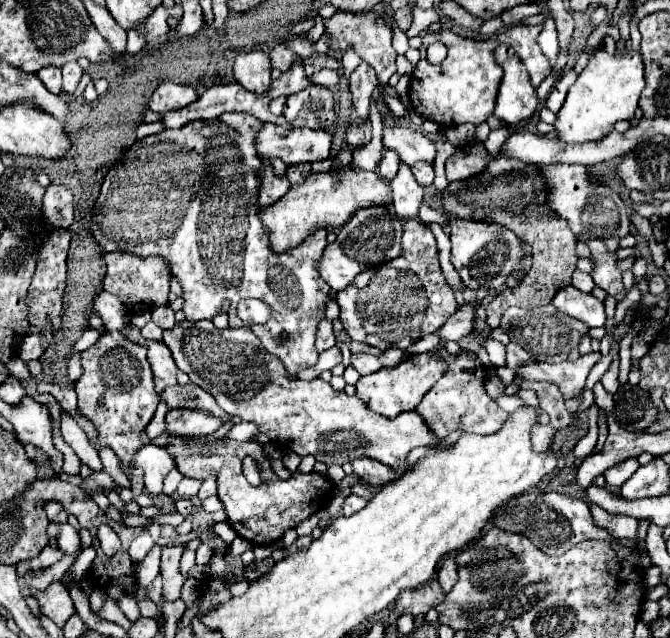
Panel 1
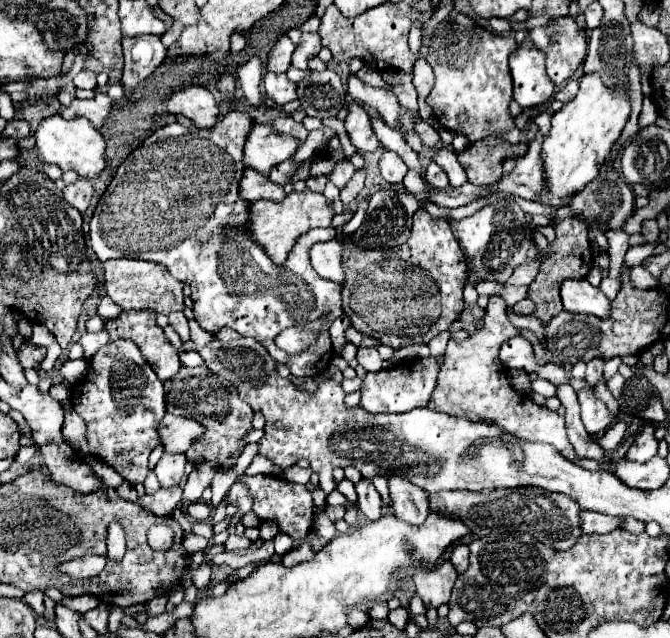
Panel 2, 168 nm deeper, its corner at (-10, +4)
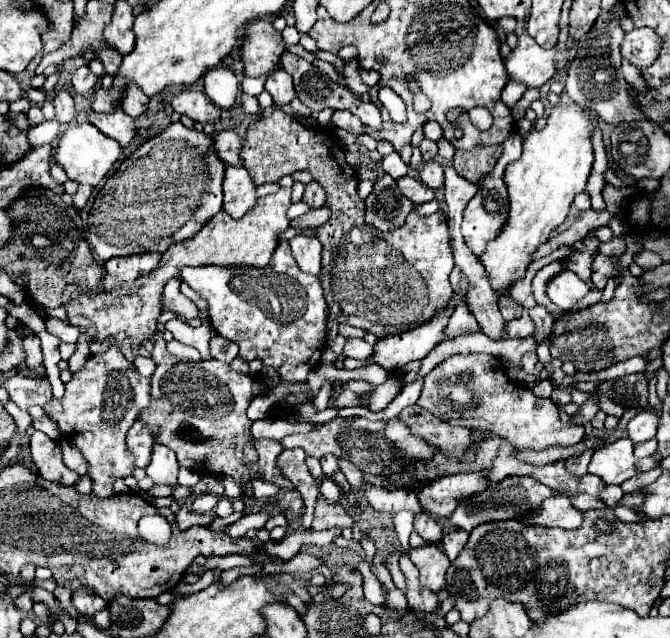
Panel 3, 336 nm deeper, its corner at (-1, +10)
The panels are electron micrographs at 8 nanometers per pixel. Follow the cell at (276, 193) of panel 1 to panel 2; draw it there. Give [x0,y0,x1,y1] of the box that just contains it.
[240,168,284,202]

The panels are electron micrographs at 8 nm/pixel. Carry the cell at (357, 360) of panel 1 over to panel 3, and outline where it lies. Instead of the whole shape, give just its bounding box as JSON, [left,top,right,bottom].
[343,338,373,360]

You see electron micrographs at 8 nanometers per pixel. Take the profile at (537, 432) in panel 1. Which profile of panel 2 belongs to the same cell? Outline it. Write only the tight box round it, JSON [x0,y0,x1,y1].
[428,296,602,470]

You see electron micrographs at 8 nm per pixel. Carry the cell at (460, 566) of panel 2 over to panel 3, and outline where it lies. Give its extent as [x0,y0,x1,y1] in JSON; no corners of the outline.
[443,530,469,562]

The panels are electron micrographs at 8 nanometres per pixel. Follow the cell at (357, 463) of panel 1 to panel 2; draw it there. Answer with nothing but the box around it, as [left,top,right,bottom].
[388,476,430,526]

